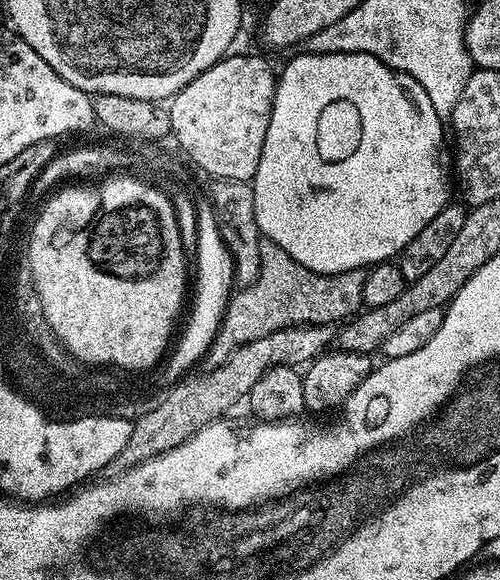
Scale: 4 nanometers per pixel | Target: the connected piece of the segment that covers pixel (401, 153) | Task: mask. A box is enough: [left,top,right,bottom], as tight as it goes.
[249,51,451,273]

